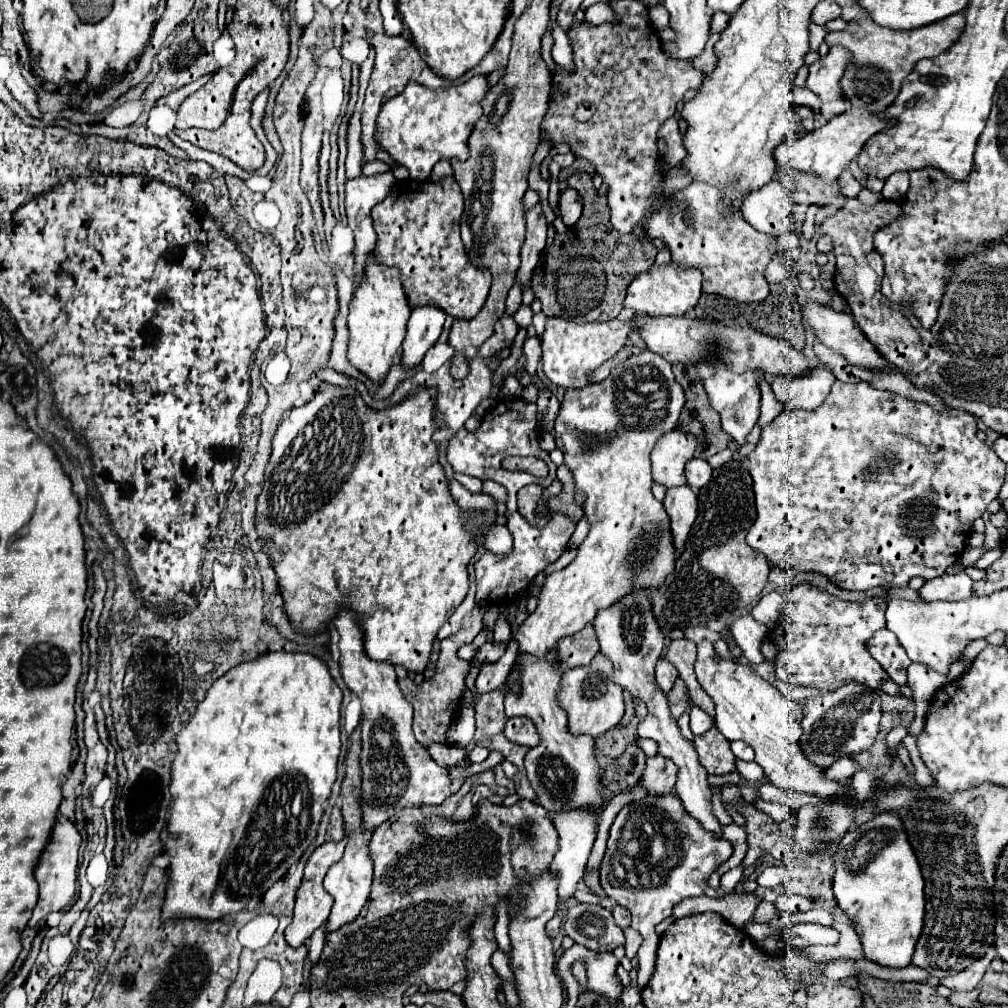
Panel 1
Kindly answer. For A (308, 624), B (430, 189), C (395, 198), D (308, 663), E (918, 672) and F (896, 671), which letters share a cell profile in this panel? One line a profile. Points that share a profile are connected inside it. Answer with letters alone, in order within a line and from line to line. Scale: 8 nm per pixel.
A
B C
D
E
F

